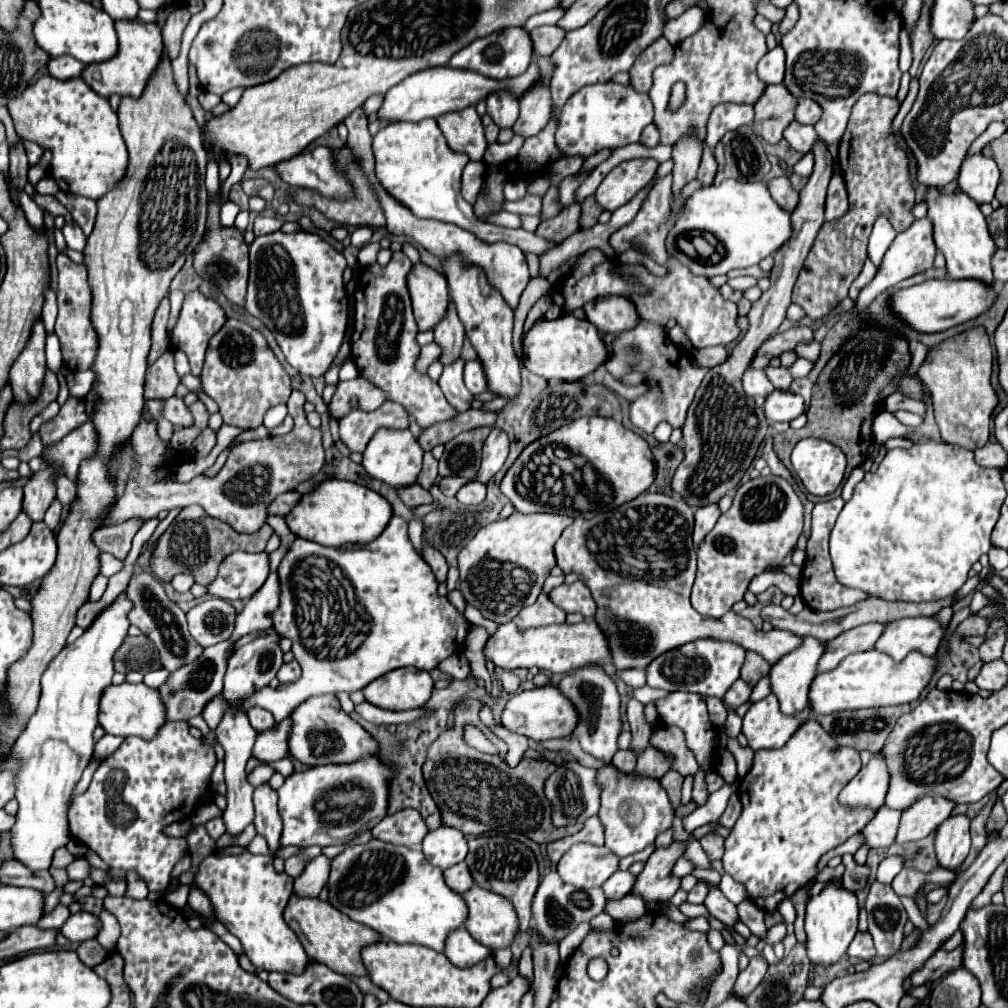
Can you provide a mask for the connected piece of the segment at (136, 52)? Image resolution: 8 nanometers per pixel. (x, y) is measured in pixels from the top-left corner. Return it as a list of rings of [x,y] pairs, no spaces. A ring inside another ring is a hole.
[[[125,20],[125,22],[117,22],[115,30],[117,30],[117,38],[119,38],[117,56],[111,58],[109,62],[87,66],[83,80],[103,98],[109,98],[113,94],[139,98],[147,86],[147,80],[157,70],[159,58],[163,54],[161,28],[157,24],[145,24],[141,20]]]

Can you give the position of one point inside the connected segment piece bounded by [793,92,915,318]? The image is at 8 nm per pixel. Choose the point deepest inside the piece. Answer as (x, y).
(875, 170)

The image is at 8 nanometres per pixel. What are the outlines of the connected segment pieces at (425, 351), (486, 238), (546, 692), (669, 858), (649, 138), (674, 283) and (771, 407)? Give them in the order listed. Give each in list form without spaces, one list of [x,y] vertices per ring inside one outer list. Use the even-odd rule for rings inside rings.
[[[435,342],[423,346],[423,348],[421,348],[421,354],[419,354],[417,362],[415,362],[415,370],[417,370],[419,374],[427,374],[429,366],[437,360],[437,354],[441,354],[441,350],[437,350],[437,344],[435,344]]]
[[[433,118],[417,124],[395,122],[381,128],[373,136],[373,152],[375,152],[375,170],[381,186],[385,186],[385,190],[389,190],[389,194],[393,194],[399,202],[409,206],[413,214],[417,214],[419,218],[453,222],[465,230],[471,230],[477,238],[481,238],[487,244],[505,240],[507,244],[515,244],[527,252],[545,252],[549,246],[553,246],[553,242],[547,242],[545,238],[539,238],[537,234],[527,232],[523,228],[511,230],[481,222],[475,216],[473,206],[467,204],[461,196],[461,172],[469,162],[469,156],[449,148],[443,132],[439,130]]]
[[[543,686],[543,688],[533,688],[513,694],[501,712],[499,724],[515,734],[539,742],[547,738],[567,738],[573,732],[575,722],[577,722],[577,714],[573,714],[573,706],[569,706],[569,700],[563,694],[559,694],[557,686]]]
[[[673,842],[667,848],[655,850],[645,862],[643,872],[637,876],[631,894],[641,896],[645,902],[669,902],[669,898],[679,890],[679,878],[673,878],[669,870],[673,862],[683,856],[685,846]]]
[[[653,122],[649,126],[645,126],[645,130],[641,134],[641,142],[645,146],[657,146],[659,144],[659,128]]]
[[[669,258],[667,263],[668,273],[664,277],[653,276],[645,266],[641,264],[624,264],[621,272],[625,276],[641,278],[641,283],[649,288],[647,294],[629,294],[627,298],[635,304],[639,316],[647,322],[655,322],[665,326],[669,320],[675,320],[689,342],[695,348],[707,348],[707,346],[731,346],[741,330],[737,326],[737,306],[729,300],[725,300],[719,294],[719,288],[711,286],[705,276],[695,276],[687,266],[681,264],[675,258]]]
[[[775,390],[765,400],[765,416],[769,422],[791,422],[801,414],[805,414],[805,402],[799,394]]]

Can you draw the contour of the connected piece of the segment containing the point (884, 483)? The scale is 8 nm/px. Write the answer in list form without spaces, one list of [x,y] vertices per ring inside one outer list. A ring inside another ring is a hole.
[[[917,442],[913,444],[913,448],[903,450],[903,448],[895,448],[889,450],[883,458],[883,462],[879,464],[879,468],[875,472],[867,472],[865,478],[855,486],[853,498],[843,506],[837,524],[831,532],[831,540],[829,540],[829,550],[831,550],[831,560],[833,560],[833,570],[835,576],[841,584],[849,586],[849,588],[859,588],[863,592],[869,592],[871,596],[883,598],[883,600],[905,600],[905,602],[935,602],[935,600],[945,600],[949,596],[953,596],[967,580],[967,574],[971,570],[971,566],[979,560],[981,554],[987,554],[991,550],[991,532],[1001,516],[1001,504],[1005,500],[1007,492],[1001,480],[1001,472],[999,470],[991,470],[991,468],[981,468],[973,462],[973,452],[965,450],[961,446],[949,446],[949,444],[939,444],[939,442]]]

